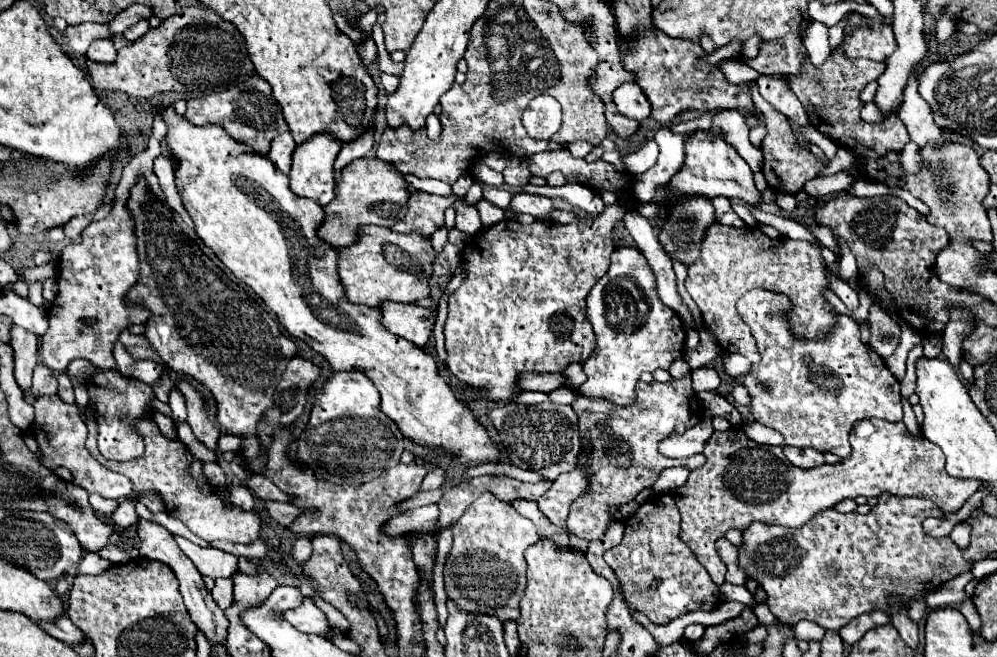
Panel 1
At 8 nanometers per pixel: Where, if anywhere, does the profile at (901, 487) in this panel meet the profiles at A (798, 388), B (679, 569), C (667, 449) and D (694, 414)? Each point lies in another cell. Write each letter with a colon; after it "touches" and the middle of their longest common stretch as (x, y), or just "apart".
A: touches (862, 419)
B: touches (688, 546)
C: touches (707, 440)
D: touches (703, 464)

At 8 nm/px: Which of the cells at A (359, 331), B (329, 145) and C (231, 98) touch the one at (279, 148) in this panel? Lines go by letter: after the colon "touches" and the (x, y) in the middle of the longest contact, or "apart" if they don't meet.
A: touches (275, 166)
B: touches (291, 158)
C: touches (273, 138)

